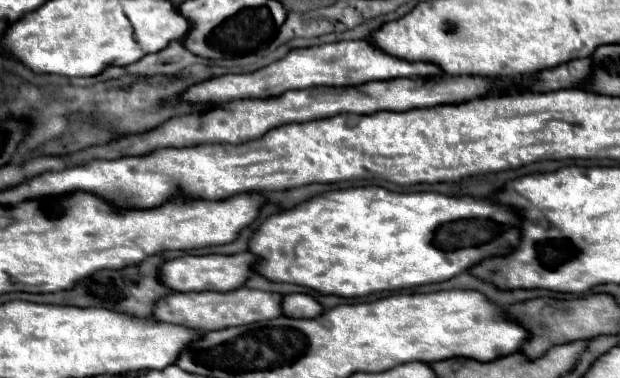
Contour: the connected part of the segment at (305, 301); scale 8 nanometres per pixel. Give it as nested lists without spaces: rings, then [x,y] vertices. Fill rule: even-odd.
[[[286,294],[282,298],[282,314],[288,318],[316,318],[322,306],[308,294]]]

